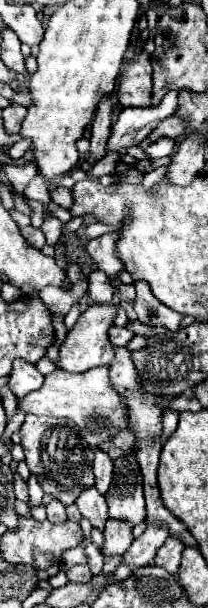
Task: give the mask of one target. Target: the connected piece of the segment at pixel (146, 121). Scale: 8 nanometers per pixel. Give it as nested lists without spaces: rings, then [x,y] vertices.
[[[169,90],[157,106],[149,108],[123,108],[113,124],[111,136],[105,144],[105,152],[119,152],[121,148],[139,146],[155,126],[177,112],[179,90]]]

